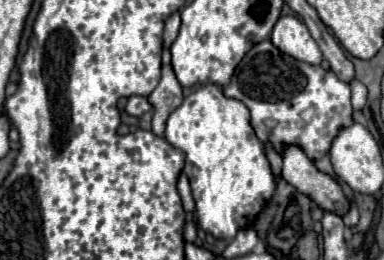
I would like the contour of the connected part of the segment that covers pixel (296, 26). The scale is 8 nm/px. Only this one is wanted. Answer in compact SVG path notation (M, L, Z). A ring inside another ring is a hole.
M282 16L274 26L270 40L278 50L290 54L292 58L318 66L322 62L322 52L304 22L296 16Z

